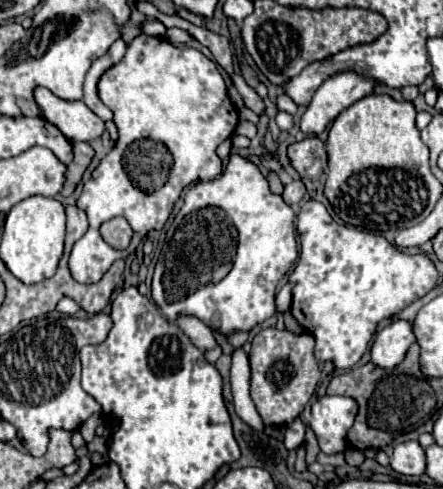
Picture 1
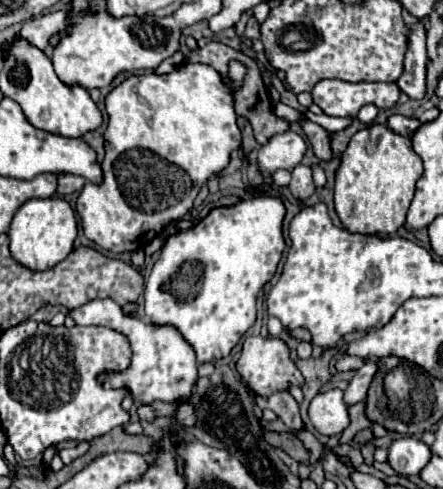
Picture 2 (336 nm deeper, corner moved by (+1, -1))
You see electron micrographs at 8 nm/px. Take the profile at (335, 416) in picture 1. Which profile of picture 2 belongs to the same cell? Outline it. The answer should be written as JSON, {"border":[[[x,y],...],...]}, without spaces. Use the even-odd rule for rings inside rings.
{"border":[[[339,388],[319,392],[309,404],[309,418],[317,432],[335,436],[349,426],[347,406],[343,402],[343,392]]]}

